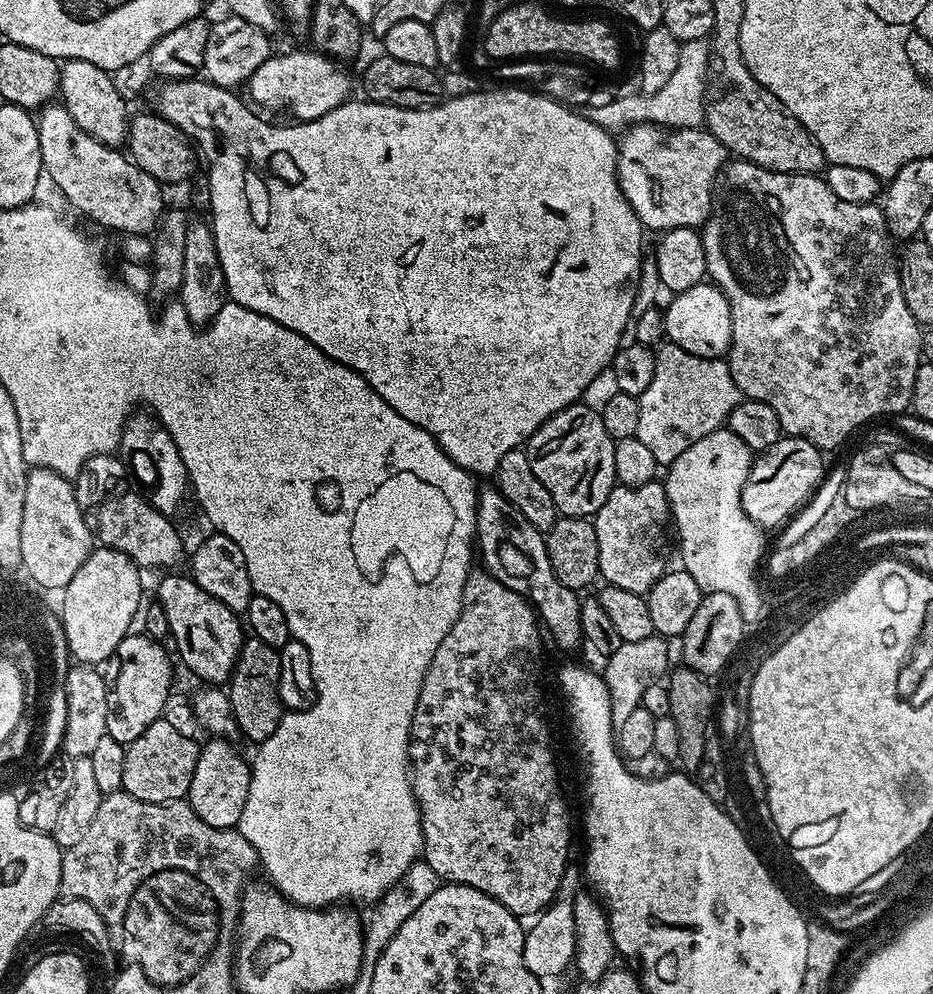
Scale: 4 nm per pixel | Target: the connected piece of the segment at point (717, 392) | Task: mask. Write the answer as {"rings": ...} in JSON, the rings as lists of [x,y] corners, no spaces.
{"rings":[[[668,342],[656,352],[654,379],[650,381],[650,386],[646,386],[646,390],[638,399],[640,409],[638,410],[638,430],[635,436],[650,450],[650,454],[654,454],[657,465],[667,466],[673,464],[678,454],[682,454],[682,450],[690,450],[690,446],[694,446],[698,438],[706,438],[706,434],[721,427],[730,413],[739,406],[742,397],[728,369],[727,359],[698,358],[682,350],[678,345]]]}

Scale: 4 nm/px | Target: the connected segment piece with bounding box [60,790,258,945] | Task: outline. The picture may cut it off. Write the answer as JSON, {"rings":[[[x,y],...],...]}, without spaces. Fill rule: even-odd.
{"rings":[[[123,790],[107,793],[107,795],[101,799],[100,805],[98,806],[98,814],[94,814],[94,822],[90,822],[90,827],[86,829],[86,834],[82,834],[82,839],[74,842],[74,846],[63,849],[60,858],[60,890],[65,897],[78,898],[82,902],[90,902],[90,906],[94,906],[94,910],[98,910],[98,914],[104,920],[105,928],[108,929],[108,935],[113,945],[117,944],[120,940],[120,932],[122,932],[122,922],[120,922],[120,918],[122,918],[126,900],[128,900],[128,896],[130,896],[130,892],[132,892],[132,888],[134,888],[132,884],[136,884],[138,878],[142,876],[142,868],[144,868],[142,862],[144,862],[144,866],[148,866],[148,868],[150,868],[150,866],[152,866],[152,868],[160,868],[160,866],[186,866],[186,868],[192,868],[192,870],[202,870],[204,876],[208,874],[208,880],[206,880],[206,882],[210,882],[212,890],[214,890],[216,894],[220,894],[220,896],[218,896],[220,900],[226,900],[228,908],[232,908],[231,913],[237,917],[240,915],[240,897],[250,880],[248,875],[254,870],[257,871],[258,868],[254,846],[250,846],[250,842],[246,842],[246,838],[242,838],[240,831],[236,828],[215,828],[206,822],[202,822],[202,818],[198,818],[196,811],[184,800],[175,800],[169,804],[155,804],[154,802],[142,802],[138,798],[131,796],[129,792]],[[148,840],[152,840],[152,842],[150,842],[150,856],[148,856],[146,862],[144,862],[144,860],[142,860],[142,846],[148,846],[148,844],[142,844],[142,842],[148,842]],[[188,852],[194,852],[194,858],[186,858]]]}

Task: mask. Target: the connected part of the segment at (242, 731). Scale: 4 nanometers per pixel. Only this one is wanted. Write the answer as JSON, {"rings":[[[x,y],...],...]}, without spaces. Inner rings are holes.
{"rings":[[[248,638],[240,648],[236,664],[232,668],[232,675],[226,684],[228,701],[236,719],[239,735],[253,740],[253,745],[256,746],[266,738],[270,738],[270,734],[274,734],[274,730],[278,730],[278,722],[286,711],[280,700],[279,669],[279,651],[266,646],[264,642]]]}

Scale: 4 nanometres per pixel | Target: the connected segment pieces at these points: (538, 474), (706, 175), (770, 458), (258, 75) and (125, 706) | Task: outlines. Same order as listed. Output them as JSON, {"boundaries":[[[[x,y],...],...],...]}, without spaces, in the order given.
{"boundaries":[[[[583,402],[571,404],[558,414],[554,414],[526,442],[526,451],[530,470],[534,470],[534,478],[546,486],[547,493],[554,502],[557,513],[561,517],[578,516],[595,517],[596,511],[610,498],[613,488],[617,487],[614,474],[614,446],[616,441],[606,434],[606,426],[602,426],[602,418],[595,408],[587,408]]],[[[636,122],[627,129],[628,133],[624,137],[619,137],[618,147],[616,150],[616,181],[620,184],[622,194],[626,198],[626,202],[630,202],[630,206],[634,210],[634,214],[638,214],[641,224],[645,229],[656,231],[656,234],[663,234],[672,228],[695,228],[699,229],[704,221],[708,219],[708,215],[712,212],[712,193],[716,186],[716,178],[720,174],[721,168],[728,163],[730,154],[722,146],[722,142],[718,142],[718,138],[714,138],[707,130],[700,128],[678,128],[669,130],[667,127],[659,124],[649,124],[647,122]]],[[[785,435],[774,446],[764,449],[753,459],[752,469],[740,491],[742,510],[761,530],[779,529],[797,510],[812,499],[826,476],[821,449],[808,440]]],[[[307,50],[308,52],[284,52],[269,56],[258,70],[249,78],[246,85],[246,91],[252,95],[251,103],[253,105],[261,104],[264,108],[285,108],[289,112],[289,117],[297,121],[317,120],[322,118],[330,110],[334,110],[338,105],[345,103],[349,99],[348,91],[352,88],[352,80],[343,72],[341,65],[330,56],[324,56],[318,51]]],[[[129,634],[118,642],[114,665],[116,677],[111,677],[108,690],[107,736],[114,742],[127,746],[153,722],[165,715],[164,703],[172,688],[172,664],[168,661],[165,645],[143,634]]]]}

